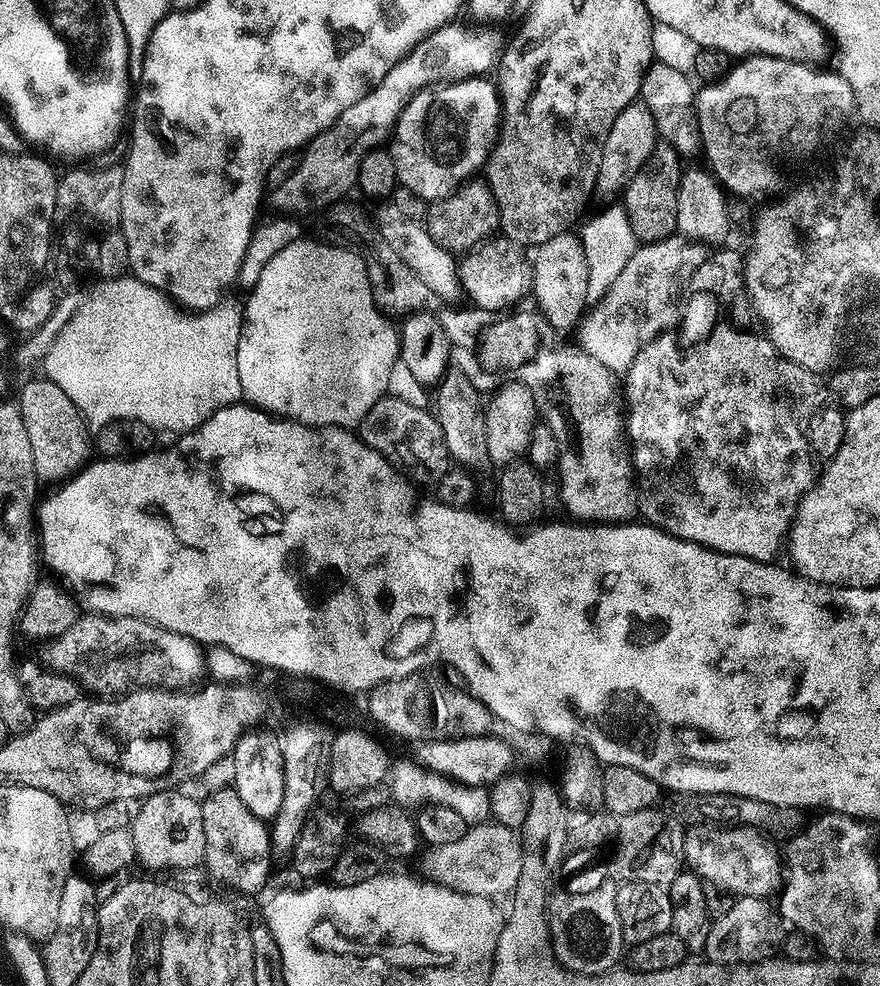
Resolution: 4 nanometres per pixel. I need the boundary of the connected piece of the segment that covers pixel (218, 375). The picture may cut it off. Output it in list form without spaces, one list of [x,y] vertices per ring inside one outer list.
[[[123,274],[115,278],[108,278],[105,284],[98,285],[89,294],[85,304],[83,301],[77,307],[74,318],[70,318],[70,322],[66,322],[66,326],[62,326],[62,334],[58,334],[58,342],[54,342],[54,346],[50,346],[50,354],[46,354],[44,359],[43,375],[58,386],[62,386],[62,394],[66,394],[66,398],[70,398],[70,402],[74,404],[83,417],[85,425],[92,427],[93,424],[93,429],[105,428],[112,420],[137,420],[138,422],[146,422],[146,426],[150,426],[153,430],[165,428],[166,431],[172,432],[171,434],[189,432],[202,426],[202,422],[206,422],[218,410],[231,404],[239,404],[242,400],[242,382],[238,378],[238,358],[236,355],[238,354],[238,338],[244,325],[244,318],[239,303],[228,303],[221,302],[215,308],[207,309],[203,314],[192,314],[189,315],[190,318],[183,319],[180,316],[172,316],[171,310],[167,308],[169,305],[161,293],[147,287],[131,275]]]

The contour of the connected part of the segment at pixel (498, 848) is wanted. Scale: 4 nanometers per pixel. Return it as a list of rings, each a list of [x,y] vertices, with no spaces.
[[[485,822],[474,824],[458,838],[458,842],[450,842],[441,848],[431,849],[432,857],[428,860],[427,875],[437,884],[445,884],[455,892],[465,892],[475,896],[486,896],[497,898],[496,896],[507,897],[518,886],[518,878],[522,874],[522,850],[520,849],[519,835],[513,829],[502,826],[495,822]]]

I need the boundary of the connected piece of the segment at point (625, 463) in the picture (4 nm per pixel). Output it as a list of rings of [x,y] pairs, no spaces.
[[[467,306],[461,312],[440,316],[440,324],[448,335],[452,348],[460,348],[459,367],[472,364],[475,353],[483,359],[488,368],[513,366],[509,377],[521,380],[532,391],[536,399],[539,419],[554,430],[558,438],[558,469],[560,468],[560,500],[569,512],[569,517],[580,522],[615,524],[628,522],[637,515],[634,495],[634,469],[629,445],[626,443],[626,420],[622,415],[622,396],[618,391],[618,380],[614,373],[598,358],[594,358],[583,346],[563,344],[556,329],[548,324],[543,313],[536,306],[516,306],[503,312],[487,312],[475,306]]]

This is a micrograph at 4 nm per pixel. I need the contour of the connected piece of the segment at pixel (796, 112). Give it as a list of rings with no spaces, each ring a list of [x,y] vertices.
[[[749,56],[733,64],[736,65],[732,69],[729,67],[719,78],[705,83],[701,92],[699,89],[695,93],[694,123],[700,134],[702,156],[708,159],[707,171],[712,173],[724,192],[733,192],[736,196],[764,196],[775,190],[783,164],[796,164],[814,155],[828,128],[853,111],[852,92],[839,72],[819,72],[808,62]]]

